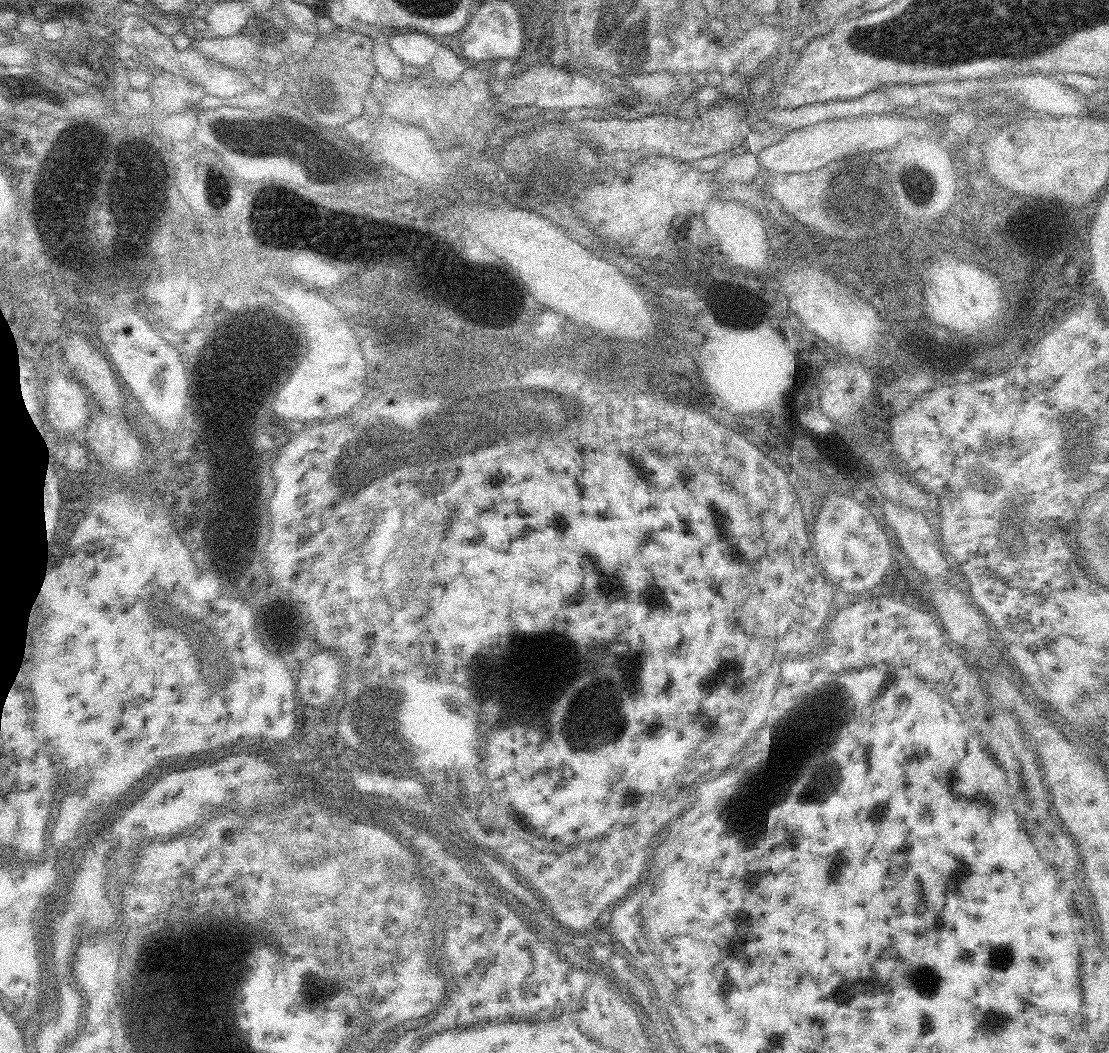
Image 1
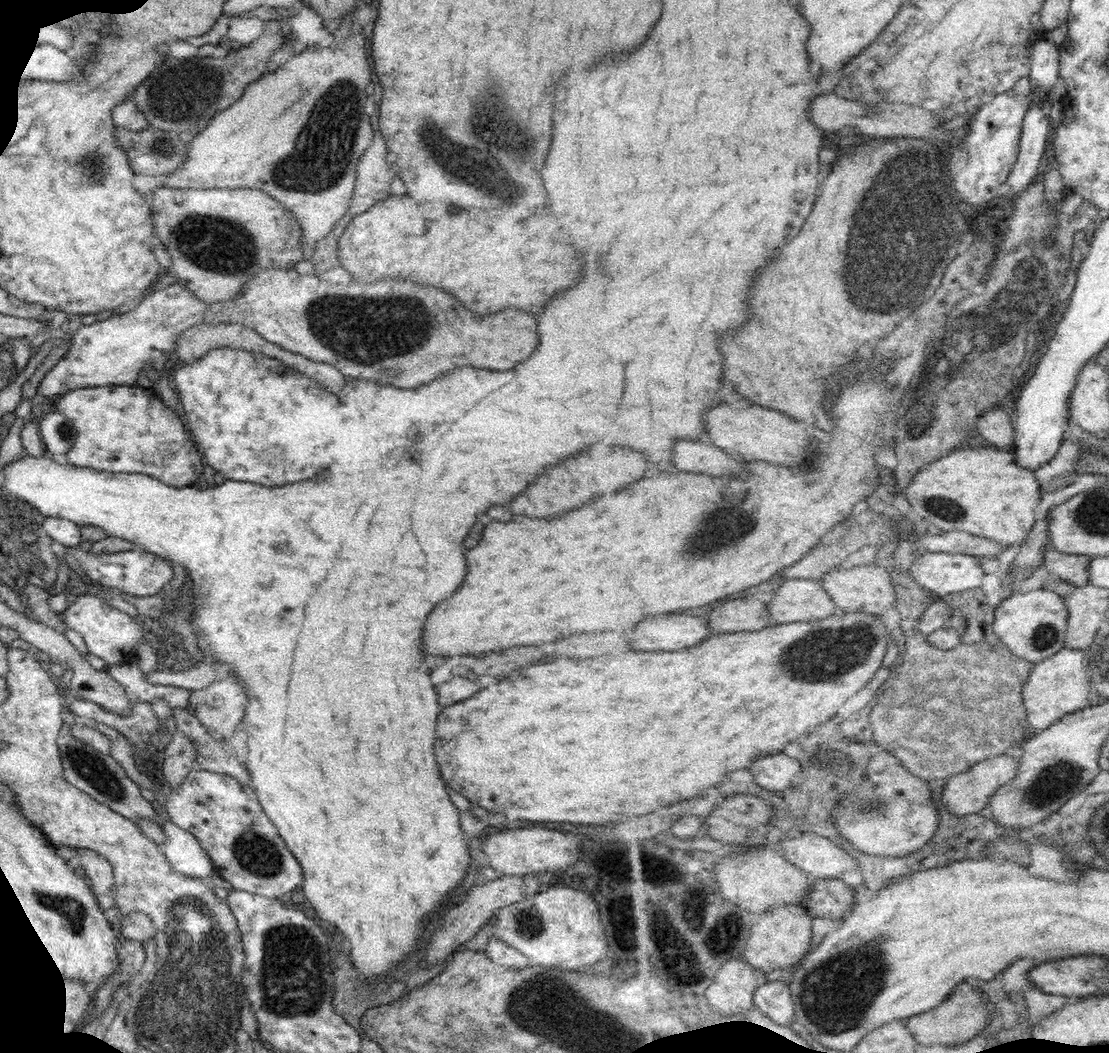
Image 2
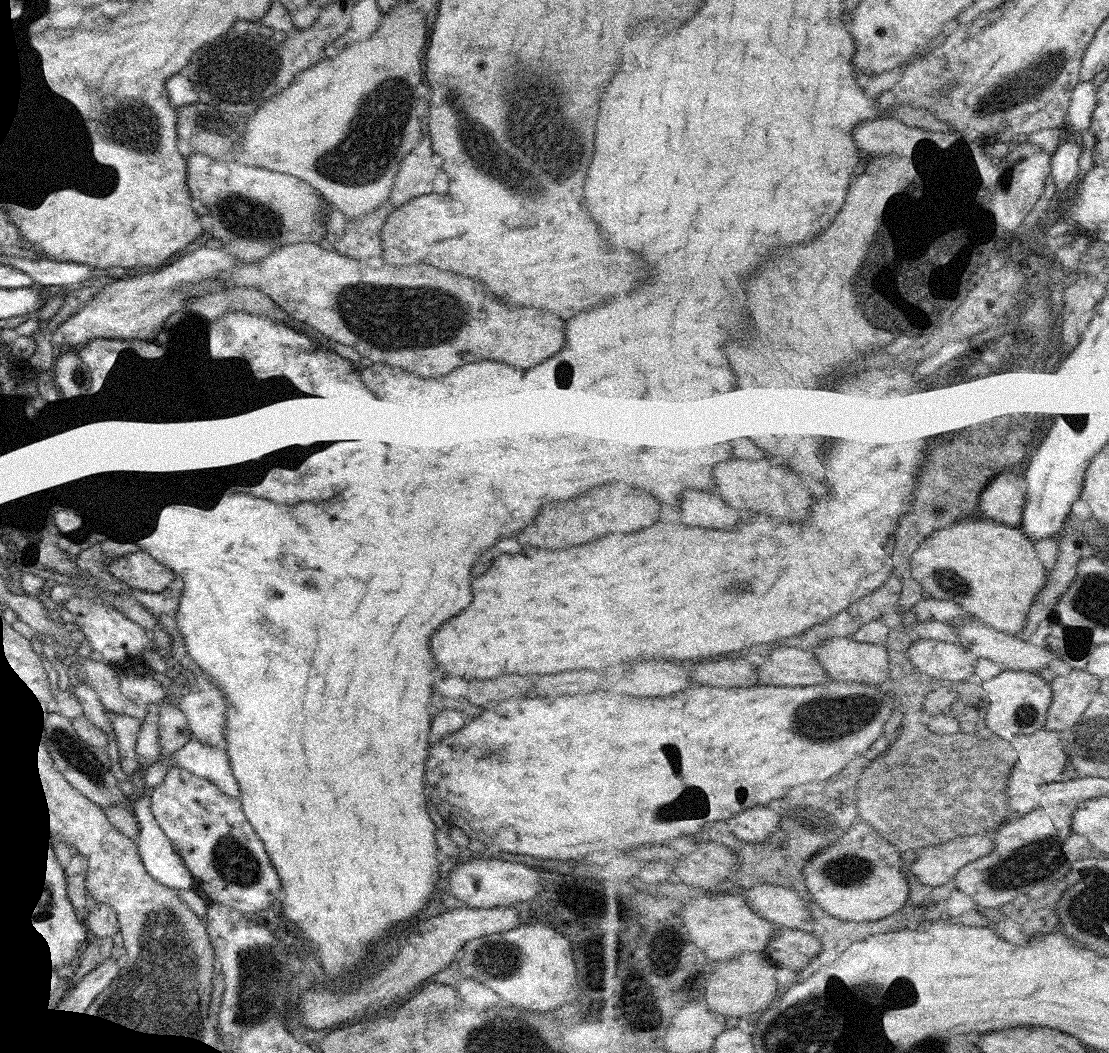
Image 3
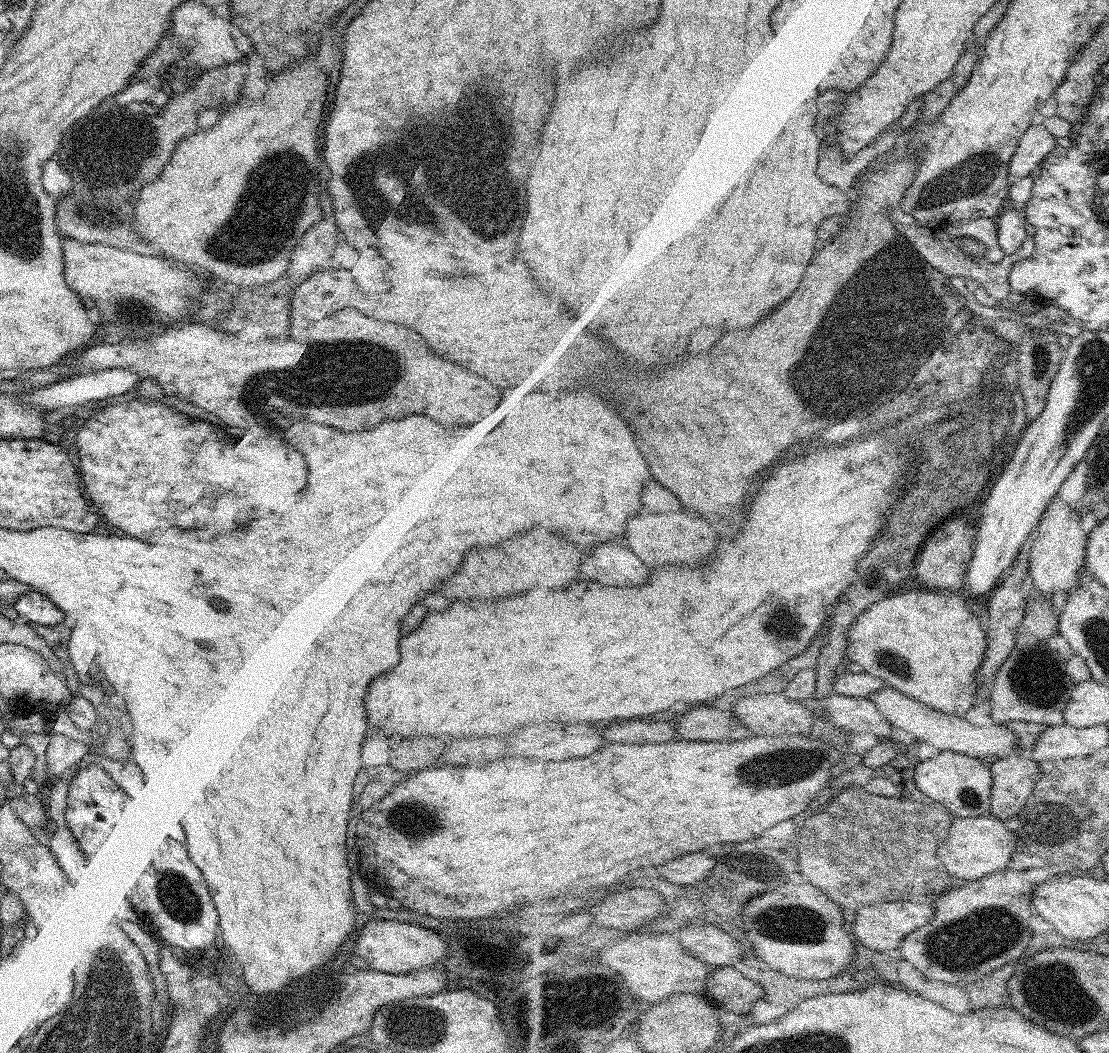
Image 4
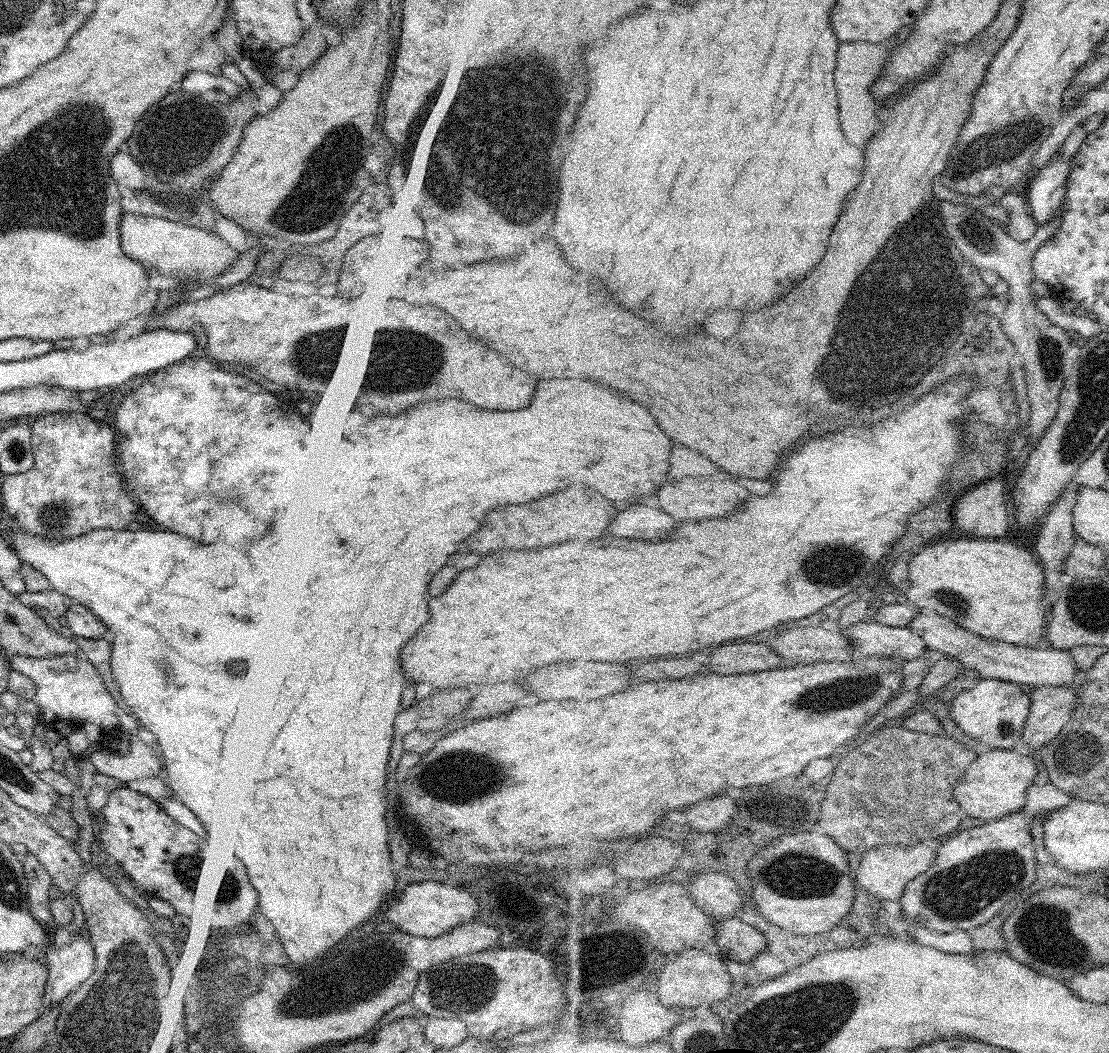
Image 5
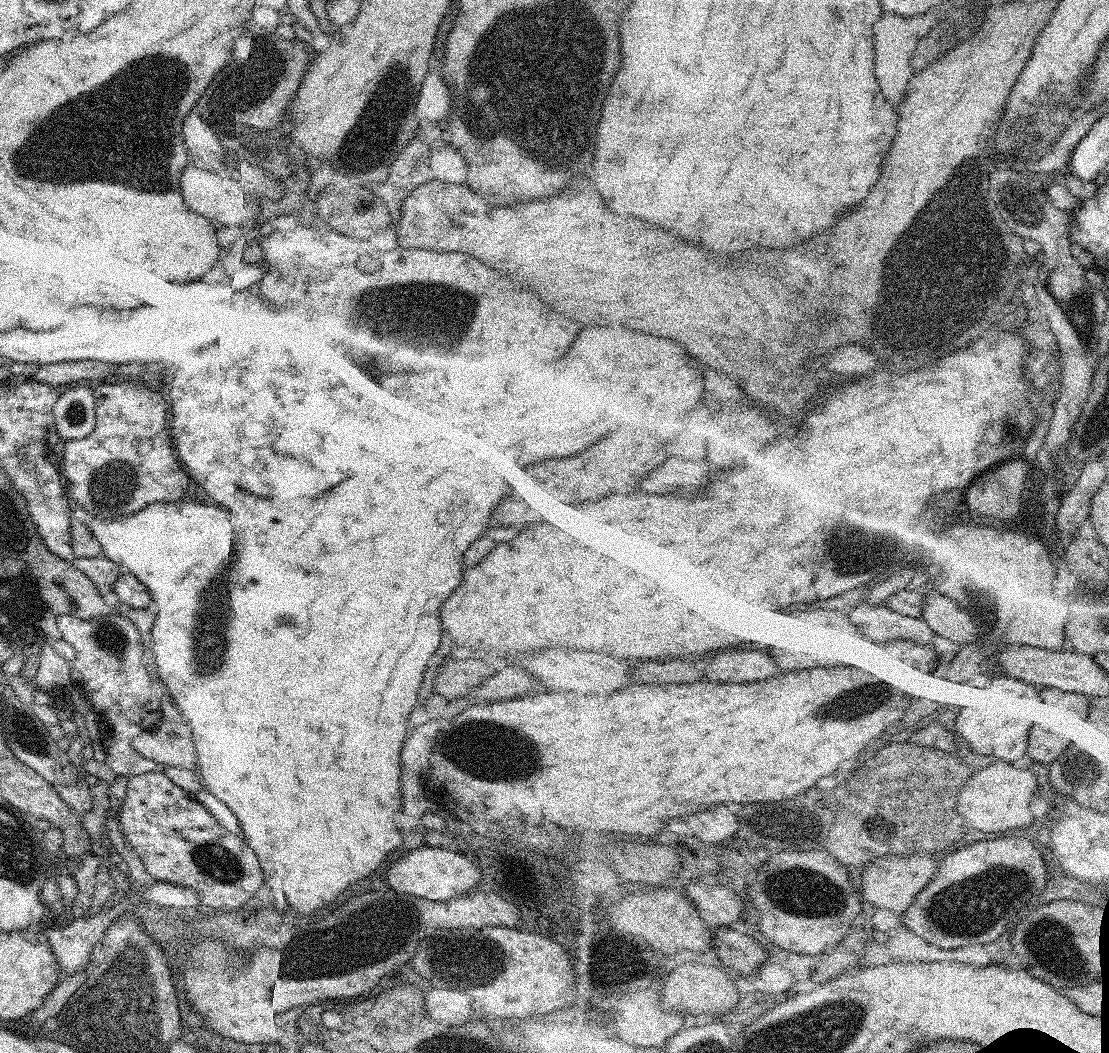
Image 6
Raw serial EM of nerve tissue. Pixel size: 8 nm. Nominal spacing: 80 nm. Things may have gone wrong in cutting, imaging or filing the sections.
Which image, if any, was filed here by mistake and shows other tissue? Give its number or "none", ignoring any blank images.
1

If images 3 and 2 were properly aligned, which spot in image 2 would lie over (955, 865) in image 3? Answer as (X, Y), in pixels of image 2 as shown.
(974, 793)

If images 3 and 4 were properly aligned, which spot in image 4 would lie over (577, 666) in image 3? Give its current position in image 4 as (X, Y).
(501, 735)

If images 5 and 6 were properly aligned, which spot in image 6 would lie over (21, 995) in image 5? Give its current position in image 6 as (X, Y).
(25, 980)

